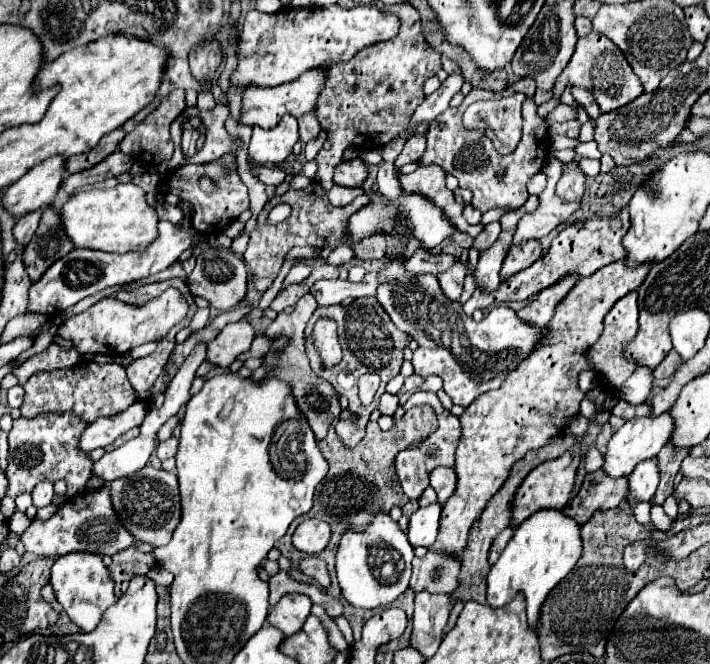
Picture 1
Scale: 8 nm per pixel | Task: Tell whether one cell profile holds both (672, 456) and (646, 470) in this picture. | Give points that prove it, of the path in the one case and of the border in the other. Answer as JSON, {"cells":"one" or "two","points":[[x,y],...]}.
{"cells":"two","points":[[650,502],[650,500],[653,498],[654,492],[657,490],[657,487],[659,486],[660,479],[658,474],[656,458]]}

